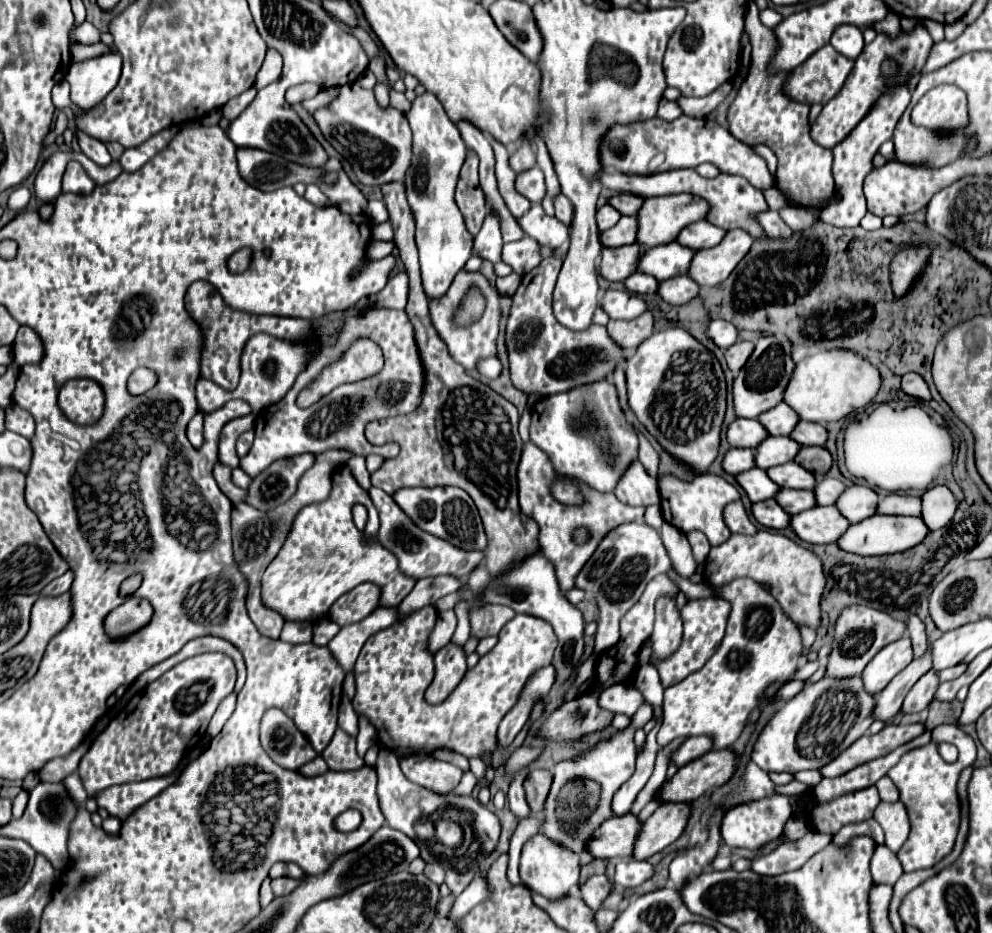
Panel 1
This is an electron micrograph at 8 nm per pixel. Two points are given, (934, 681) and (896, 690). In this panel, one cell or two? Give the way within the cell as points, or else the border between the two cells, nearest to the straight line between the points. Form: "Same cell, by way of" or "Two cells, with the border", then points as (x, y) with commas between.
Two cells, with the border (901, 713), (902, 704), (910, 688), (926, 672), (933, 669)

